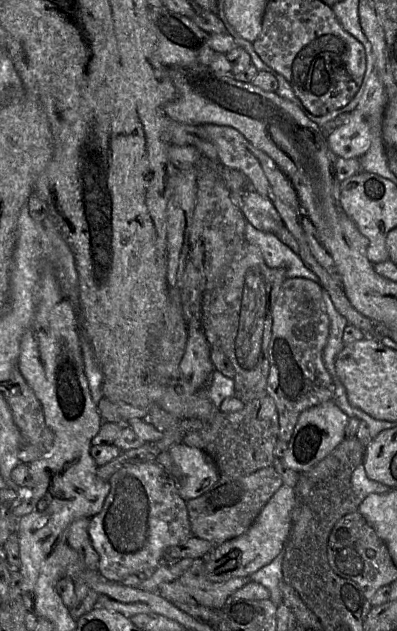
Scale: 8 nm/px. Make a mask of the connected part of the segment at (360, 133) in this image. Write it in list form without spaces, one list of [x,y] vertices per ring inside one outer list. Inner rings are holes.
[[[354,110],[343,125],[326,135],[326,142],[337,157],[359,158],[371,144],[368,121],[359,111]]]

